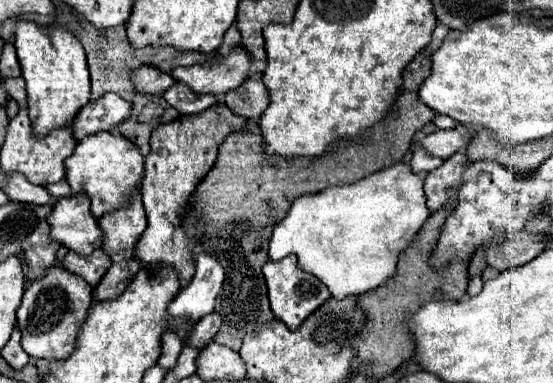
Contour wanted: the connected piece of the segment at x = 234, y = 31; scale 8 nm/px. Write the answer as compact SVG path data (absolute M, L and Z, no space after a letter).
M232 24L232 26L226 30L226 34L224 34L224 42L222 42L222 46L220 46L218 52L220 52L222 56L226 56L226 54L232 52L238 44L240 44L240 32L238 32L238 26Z

